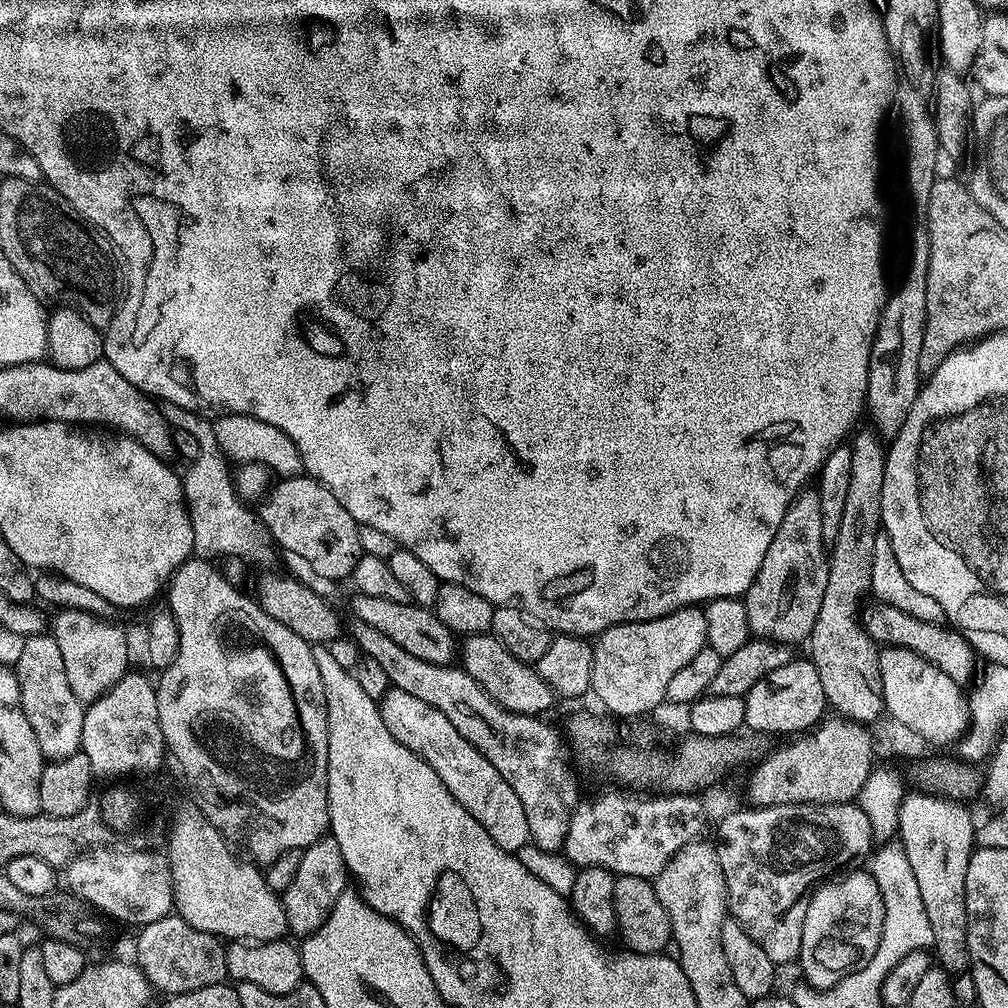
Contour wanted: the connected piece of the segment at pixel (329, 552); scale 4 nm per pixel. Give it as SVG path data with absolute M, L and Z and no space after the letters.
M307 474L280 478L268 488L262 503L264 505L258 511L259 523L266 529L267 535L269 532L280 543L281 549L302 554L302 558L314 566L321 581L347 581L351 577L362 555L358 542L360 525L348 513L346 506L330 494L328 487Z

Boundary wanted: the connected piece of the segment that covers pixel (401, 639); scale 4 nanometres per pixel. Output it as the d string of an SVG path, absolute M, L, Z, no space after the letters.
M353 595L352 608L355 617L366 626L374 626L374 630L386 634L390 642L395 642L406 650L406 654L414 654L422 662L430 664L451 665L458 656L458 640L452 631L436 616L432 608L422 608L411 602L390 602L386 598L370 598L369 596Z

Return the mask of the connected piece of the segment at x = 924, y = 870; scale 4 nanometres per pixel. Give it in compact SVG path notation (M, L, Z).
M909 791L900 802L900 830L898 842L903 846L906 858L910 858L910 867L914 869L914 879L922 893L922 903L930 917L930 930L934 930L932 948L938 959L939 967L950 974L957 974L969 967L968 963L968 915L966 914L966 870L974 851L974 841L978 831L972 825L972 816L959 800L951 800L943 794L931 791Z

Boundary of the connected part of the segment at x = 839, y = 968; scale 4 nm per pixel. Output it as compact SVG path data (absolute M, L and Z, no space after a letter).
M860 870L849 871L843 878L836 878L819 885L809 899L806 922L802 926L802 946L798 957L798 965L800 964L801 970L804 971L803 979L809 988L829 990L835 987L851 972L857 972L866 961L874 958L874 950L878 950L884 917L882 896L878 890L878 882L874 882L871 871L856 871Z

